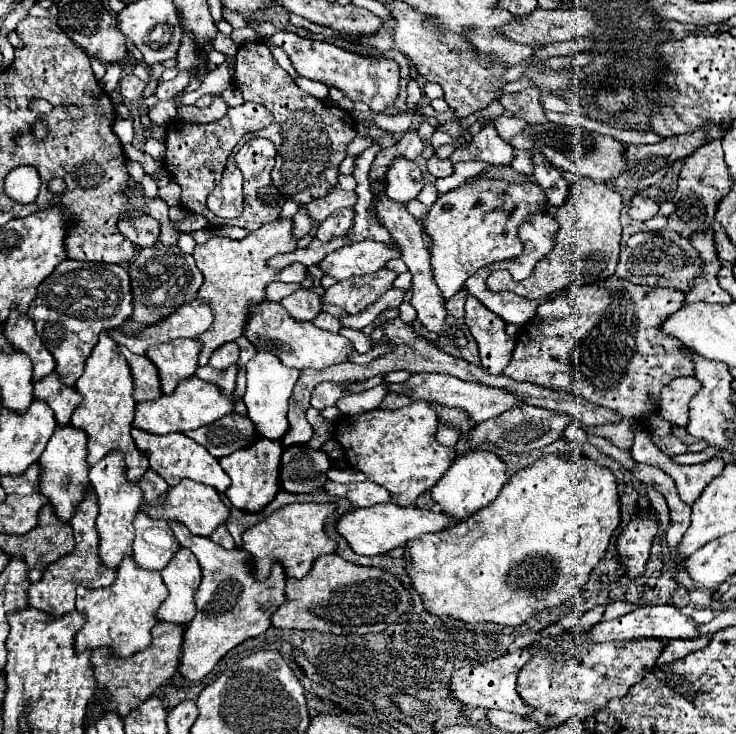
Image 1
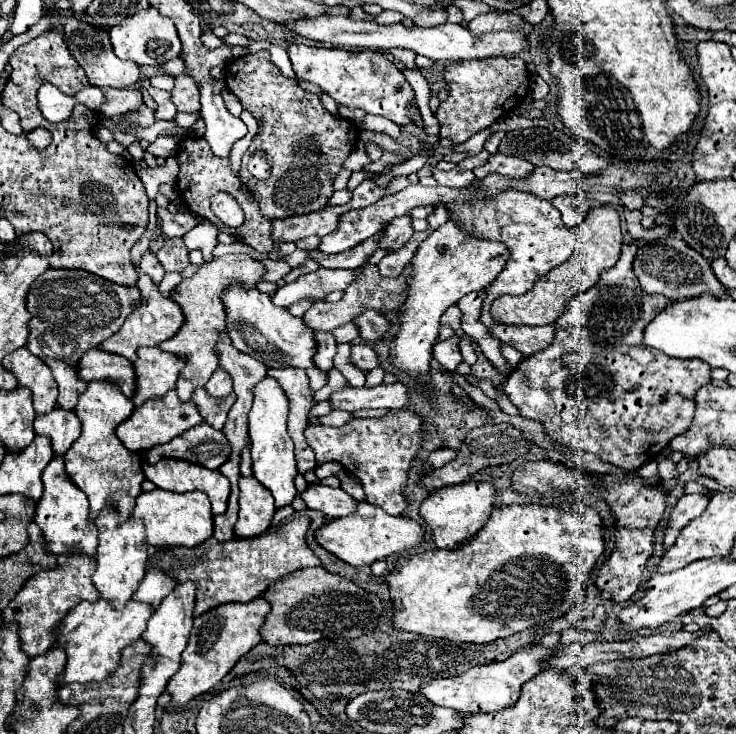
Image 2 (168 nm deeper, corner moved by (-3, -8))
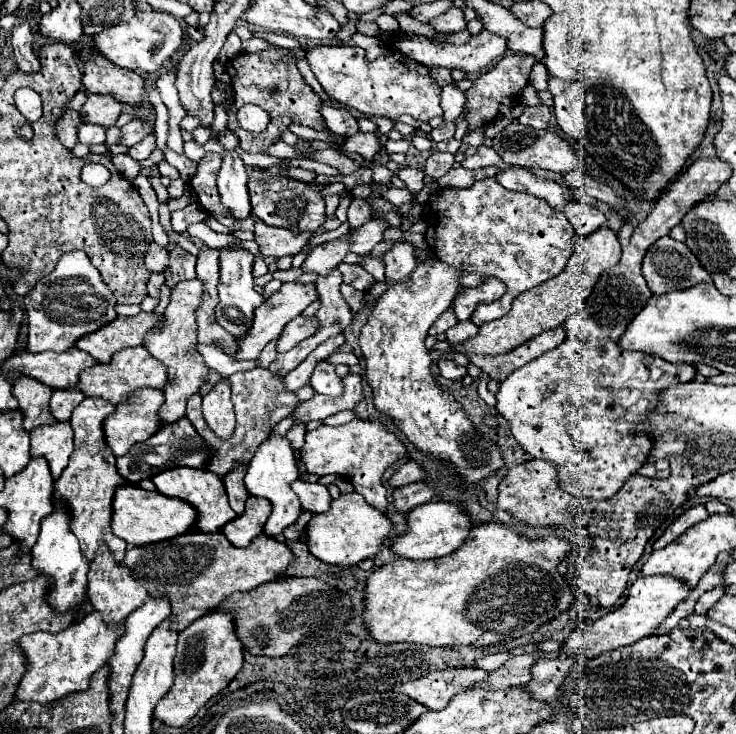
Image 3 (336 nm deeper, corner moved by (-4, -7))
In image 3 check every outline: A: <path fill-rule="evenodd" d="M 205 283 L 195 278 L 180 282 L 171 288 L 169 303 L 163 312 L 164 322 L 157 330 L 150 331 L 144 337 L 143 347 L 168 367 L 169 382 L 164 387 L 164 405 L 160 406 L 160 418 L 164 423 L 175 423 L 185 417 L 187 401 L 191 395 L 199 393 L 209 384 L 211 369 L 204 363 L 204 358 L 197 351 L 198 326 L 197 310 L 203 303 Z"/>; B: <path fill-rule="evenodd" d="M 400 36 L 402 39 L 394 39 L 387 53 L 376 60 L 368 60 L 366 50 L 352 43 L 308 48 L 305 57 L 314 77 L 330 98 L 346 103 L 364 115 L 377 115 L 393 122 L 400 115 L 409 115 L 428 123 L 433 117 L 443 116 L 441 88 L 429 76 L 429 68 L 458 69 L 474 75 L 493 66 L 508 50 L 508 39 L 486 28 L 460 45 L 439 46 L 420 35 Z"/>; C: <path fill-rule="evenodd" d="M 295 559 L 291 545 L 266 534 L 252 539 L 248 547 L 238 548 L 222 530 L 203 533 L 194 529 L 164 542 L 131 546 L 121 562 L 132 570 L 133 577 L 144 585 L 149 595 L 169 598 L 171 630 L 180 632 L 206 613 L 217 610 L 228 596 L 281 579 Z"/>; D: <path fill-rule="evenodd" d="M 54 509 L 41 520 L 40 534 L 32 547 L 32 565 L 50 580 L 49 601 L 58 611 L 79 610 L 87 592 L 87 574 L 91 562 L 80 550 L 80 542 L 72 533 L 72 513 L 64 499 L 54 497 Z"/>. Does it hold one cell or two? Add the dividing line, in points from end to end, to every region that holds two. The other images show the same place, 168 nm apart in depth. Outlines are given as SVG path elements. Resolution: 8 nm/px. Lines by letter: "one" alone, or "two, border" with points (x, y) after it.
A: one
B: two, border (393, 44), (403, 54), (429, 67)
C: one
D: one

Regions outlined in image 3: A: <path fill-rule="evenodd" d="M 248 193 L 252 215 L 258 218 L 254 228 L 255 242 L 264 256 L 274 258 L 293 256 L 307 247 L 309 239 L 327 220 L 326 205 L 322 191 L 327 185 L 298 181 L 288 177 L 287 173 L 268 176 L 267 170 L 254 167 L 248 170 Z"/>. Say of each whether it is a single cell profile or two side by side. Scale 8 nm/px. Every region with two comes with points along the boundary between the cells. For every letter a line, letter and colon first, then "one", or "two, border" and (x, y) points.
A: two, border (258, 220), (273, 226), (282, 226), (289, 230), (311, 230), (314, 232)

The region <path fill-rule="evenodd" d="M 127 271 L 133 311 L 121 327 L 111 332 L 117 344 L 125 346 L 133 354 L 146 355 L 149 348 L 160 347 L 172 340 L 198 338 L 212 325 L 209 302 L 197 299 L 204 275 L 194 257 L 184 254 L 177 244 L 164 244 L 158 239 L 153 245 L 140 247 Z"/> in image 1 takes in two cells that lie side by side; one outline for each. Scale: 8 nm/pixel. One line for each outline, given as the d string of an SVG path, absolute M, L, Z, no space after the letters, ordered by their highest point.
M159 239L153 245L140 247L132 263L128 264L133 311L119 327L123 336L136 336L146 328L163 323L174 312L179 311L187 302L196 300L204 283L204 275L194 257L184 254L177 244L164 244Z
M196 299L184 304L163 323L146 328L136 336L123 336L118 328L115 328L111 335L117 344L125 346L133 354L146 355L149 348L160 347L161 344L172 342L172 340L198 338L210 328L212 322L213 314L209 302Z

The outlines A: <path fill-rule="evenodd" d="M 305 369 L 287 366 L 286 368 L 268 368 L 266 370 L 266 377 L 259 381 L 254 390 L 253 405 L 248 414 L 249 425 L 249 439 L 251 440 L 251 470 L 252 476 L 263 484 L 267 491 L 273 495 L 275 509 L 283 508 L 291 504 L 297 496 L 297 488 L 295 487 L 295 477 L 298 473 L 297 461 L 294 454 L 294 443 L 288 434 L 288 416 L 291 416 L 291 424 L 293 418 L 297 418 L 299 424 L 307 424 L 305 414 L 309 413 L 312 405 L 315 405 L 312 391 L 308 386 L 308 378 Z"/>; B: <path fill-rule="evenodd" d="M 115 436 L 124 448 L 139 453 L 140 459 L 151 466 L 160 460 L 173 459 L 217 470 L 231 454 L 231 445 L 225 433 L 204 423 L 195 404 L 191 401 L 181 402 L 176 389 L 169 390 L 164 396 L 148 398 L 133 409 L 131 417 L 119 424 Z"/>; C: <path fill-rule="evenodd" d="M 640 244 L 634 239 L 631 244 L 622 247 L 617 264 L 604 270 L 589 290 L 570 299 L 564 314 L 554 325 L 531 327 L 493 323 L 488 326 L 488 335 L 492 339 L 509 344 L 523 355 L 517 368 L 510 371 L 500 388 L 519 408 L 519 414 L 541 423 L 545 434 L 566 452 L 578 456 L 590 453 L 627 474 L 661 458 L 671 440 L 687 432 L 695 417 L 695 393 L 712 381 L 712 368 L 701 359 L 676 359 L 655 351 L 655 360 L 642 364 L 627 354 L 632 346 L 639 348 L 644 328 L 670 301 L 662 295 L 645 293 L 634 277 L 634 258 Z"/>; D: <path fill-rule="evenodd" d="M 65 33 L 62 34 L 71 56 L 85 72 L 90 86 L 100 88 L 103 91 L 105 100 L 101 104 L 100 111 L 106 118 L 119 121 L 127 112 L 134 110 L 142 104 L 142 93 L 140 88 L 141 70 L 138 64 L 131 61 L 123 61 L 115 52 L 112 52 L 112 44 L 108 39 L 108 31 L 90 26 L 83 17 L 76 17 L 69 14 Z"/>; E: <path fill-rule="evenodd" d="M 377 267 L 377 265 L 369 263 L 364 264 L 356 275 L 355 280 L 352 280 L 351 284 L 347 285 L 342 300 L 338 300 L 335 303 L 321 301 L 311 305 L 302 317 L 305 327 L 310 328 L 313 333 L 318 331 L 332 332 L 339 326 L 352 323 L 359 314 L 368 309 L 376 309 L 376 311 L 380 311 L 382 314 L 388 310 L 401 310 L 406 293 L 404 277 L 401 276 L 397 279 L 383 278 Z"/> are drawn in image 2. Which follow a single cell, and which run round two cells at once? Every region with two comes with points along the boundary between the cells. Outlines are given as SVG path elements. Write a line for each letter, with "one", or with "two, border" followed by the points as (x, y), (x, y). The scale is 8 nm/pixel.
A: two, border (266, 376), (268, 375), (274, 379), (286, 394), (288, 415)
B: two, border (203, 423), (193, 425), (164, 443), (159, 443), (137, 452)
C: two, border (554, 325), (554, 338), (551, 343), (523, 358)
D: two, border (136, 87), (115, 88), (108, 86), (100, 89)
E: one

